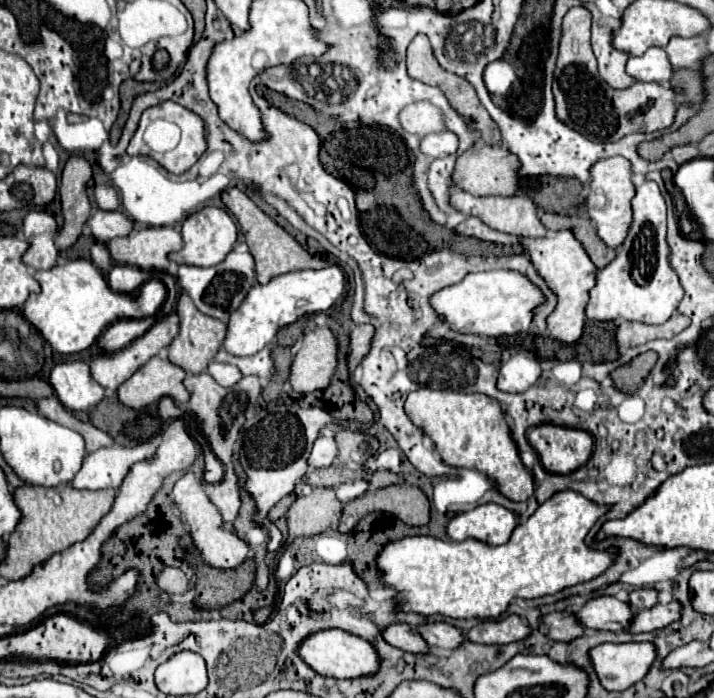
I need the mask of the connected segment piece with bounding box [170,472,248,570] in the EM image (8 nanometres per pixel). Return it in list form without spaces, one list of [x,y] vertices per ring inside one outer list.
[[[186,472],[174,484],[174,488],[170,492],[170,498],[178,506],[178,510],[184,514],[184,518],[190,526],[190,536],[194,540],[194,546],[200,550],[204,562],[210,564],[212,568],[218,568],[218,570],[236,568],[244,562],[244,558],[248,554],[248,546],[240,538],[234,538],[232,530],[222,530],[222,518],[218,518],[218,510],[214,510],[214,506],[210,506],[210,500],[206,498],[204,486],[206,484],[196,480],[192,472]]]

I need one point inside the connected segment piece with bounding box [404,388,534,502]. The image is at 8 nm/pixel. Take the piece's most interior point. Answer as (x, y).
(468, 430)

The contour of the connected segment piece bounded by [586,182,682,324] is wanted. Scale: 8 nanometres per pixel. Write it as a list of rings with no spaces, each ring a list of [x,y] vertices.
[[[644,182],[642,186],[636,188],[636,196],[632,198],[632,224],[622,242],[622,250],[618,250],[616,258],[608,266],[598,270],[596,286],[588,292],[590,300],[586,304],[586,318],[600,320],[600,322],[610,322],[618,318],[624,318],[630,322],[644,322],[644,324],[666,322],[682,300],[682,286],[678,286],[678,276],[674,274],[674,270],[670,270],[668,254],[670,254],[670,248],[666,246],[666,204],[658,184]]]

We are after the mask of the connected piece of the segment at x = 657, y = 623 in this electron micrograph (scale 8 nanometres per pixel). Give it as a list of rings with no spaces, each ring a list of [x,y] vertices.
[[[670,602],[670,604],[656,604],[654,608],[648,610],[640,610],[634,614],[628,632],[638,634],[638,632],[652,632],[652,630],[660,630],[662,626],[668,626],[670,622],[674,622],[674,618],[678,618],[680,614],[680,604],[678,602]]]

